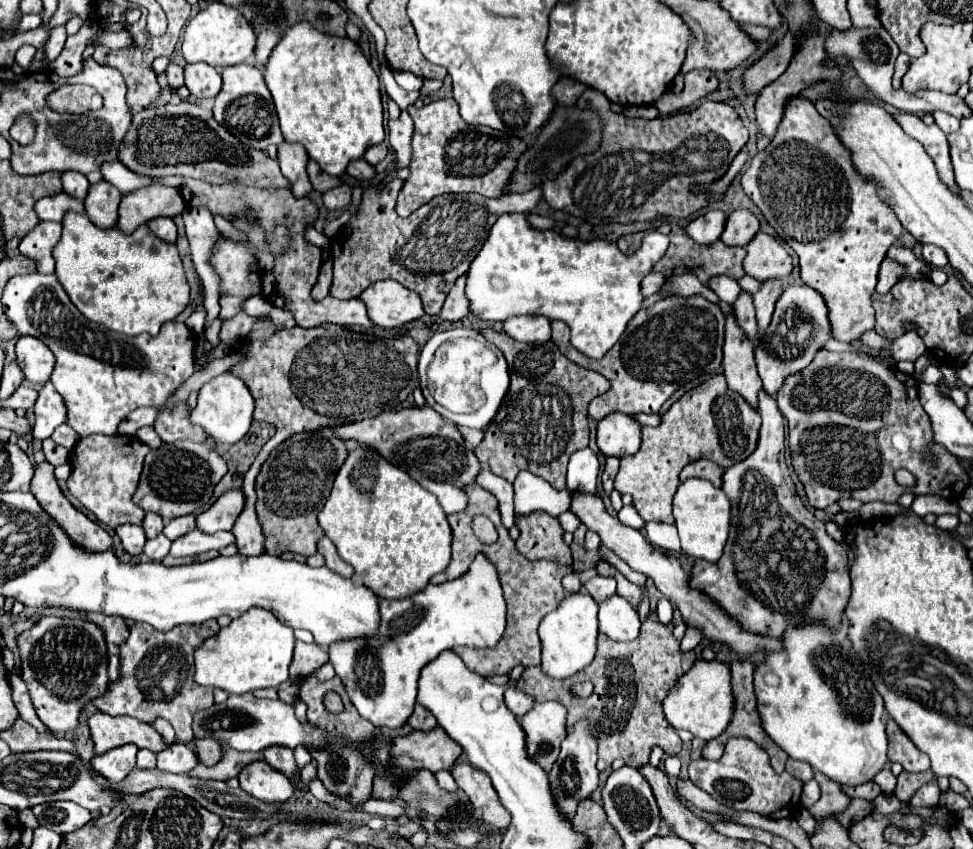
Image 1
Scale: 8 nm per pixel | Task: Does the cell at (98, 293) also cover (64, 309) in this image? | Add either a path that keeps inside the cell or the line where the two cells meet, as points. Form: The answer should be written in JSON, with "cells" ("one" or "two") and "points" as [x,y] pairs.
{"cells":"two","points":[[55,272],[75,307],[89,321],[94,321],[111,331],[130,335],[131,337],[142,334],[156,337],[160,333],[161,327],[173,320]]}

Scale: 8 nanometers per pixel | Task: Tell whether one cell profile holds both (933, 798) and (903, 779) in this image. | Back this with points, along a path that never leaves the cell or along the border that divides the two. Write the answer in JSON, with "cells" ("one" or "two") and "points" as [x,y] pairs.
{"cells":"two","points":[[909,803],[913,795],[915,795],[915,793],[923,785],[927,783],[931,785]]}

